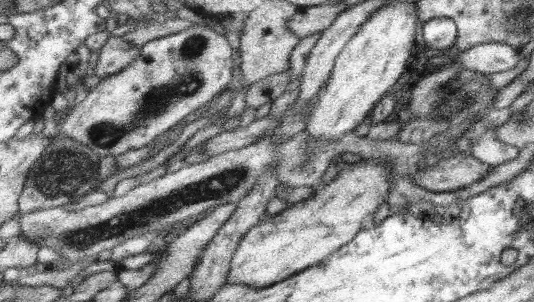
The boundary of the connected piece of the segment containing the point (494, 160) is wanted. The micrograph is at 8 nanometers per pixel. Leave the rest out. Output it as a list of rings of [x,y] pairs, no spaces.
[[[496,127],[485,130],[468,149],[468,155],[483,164],[494,168],[503,162],[508,162],[518,154],[517,149],[504,144],[496,136]]]

